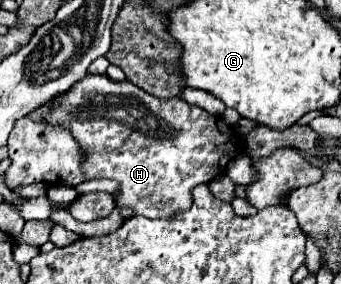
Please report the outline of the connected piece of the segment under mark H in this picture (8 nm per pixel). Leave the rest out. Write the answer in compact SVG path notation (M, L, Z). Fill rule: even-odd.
M87 73L83 79L79 79L79 83L75 83L75 87L47 101L43 107L37 107L27 117L67 127L81 147L81 169L85 179L117 181L119 189L113 193L117 207L129 207L137 215L149 219L171 219L191 207L191 189L199 183L209 183L211 179L223 175L227 163L235 157L237 147L233 141L237 134L235 127L231 129L221 117L215 117L181 97L159 99L151 93L145 93L127 79L113 81L107 75Z

